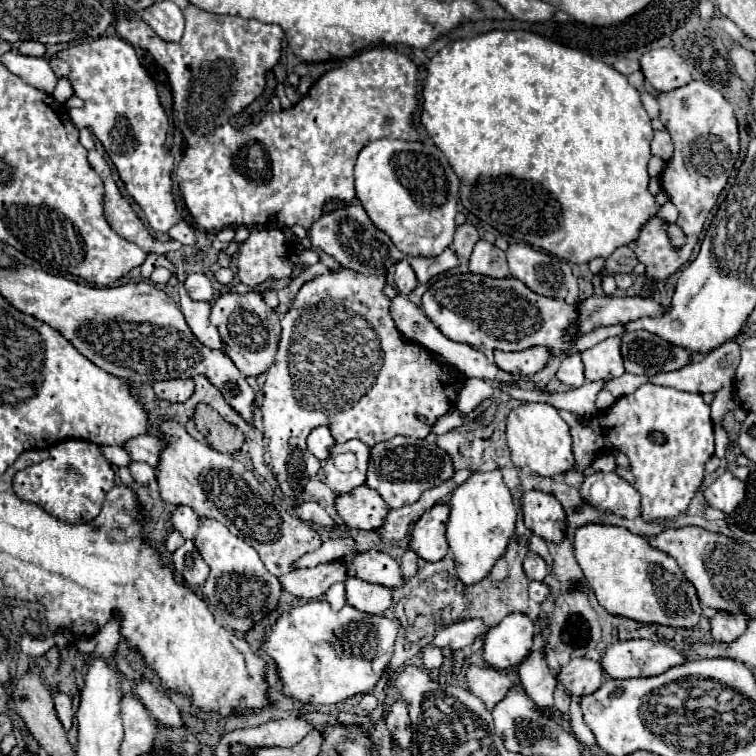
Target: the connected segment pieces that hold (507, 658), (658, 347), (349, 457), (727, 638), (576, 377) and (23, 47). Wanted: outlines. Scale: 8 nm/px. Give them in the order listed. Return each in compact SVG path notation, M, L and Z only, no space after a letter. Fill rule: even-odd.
M524 613L506 615L484 641L484 659L494 669L516 667L532 649L536 621Z
M628 331L622 335L622 357L628 373L656 375L688 365L690 353L650 331Z
M350 439L342 445L334 445L330 457L324 461L326 485L334 493L348 493L356 485L366 481L366 469L370 459L370 445L360 439Z
M718 611L714 619L710 621L712 625L712 637L722 643L732 643L736 641L748 627L748 615L744 613L726 613Z
M578 353L566 357L556 371L556 377L568 387L580 387L584 383L584 365Z
M22 41L22 43L20 43L20 47L18 47L18 51L20 51L22 55L44 57L44 53L46 53L46 47L44 47L42 43L38 43L38 41Z

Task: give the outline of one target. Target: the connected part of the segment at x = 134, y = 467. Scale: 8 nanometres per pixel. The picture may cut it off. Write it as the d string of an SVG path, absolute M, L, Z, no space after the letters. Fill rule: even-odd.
M134 461L128 469L130 469L130 473L132 473L132 477L134 477L134 481L138 485L148 485L150 481L156 479L156 473L154 473L154 469L148 463L136 463Z

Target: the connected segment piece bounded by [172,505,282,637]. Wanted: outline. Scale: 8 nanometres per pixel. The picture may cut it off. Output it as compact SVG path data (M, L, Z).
M180 505L172 513L172 525L182 533L182 537L188 537L196 543L198 551L202 551L204 561L210 565L210 575L204 583L204 593L212 609L216 609L216 615L220 621L236 631L236 635L244 637L258 621L264 619L264 615L272 613L278 605L282 585L276 575L272 575L260 555L254 547L250 547L240 537L232 535L226 525L214 521L214 519L202 519L194 515L194 511L186 505Z

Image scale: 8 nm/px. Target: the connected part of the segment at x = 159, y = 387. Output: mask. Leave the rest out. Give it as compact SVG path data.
M174 379L174 381L158 381L152 385L156 397L168 399L174 403L184 403L194 393L194 381L192 379Z

